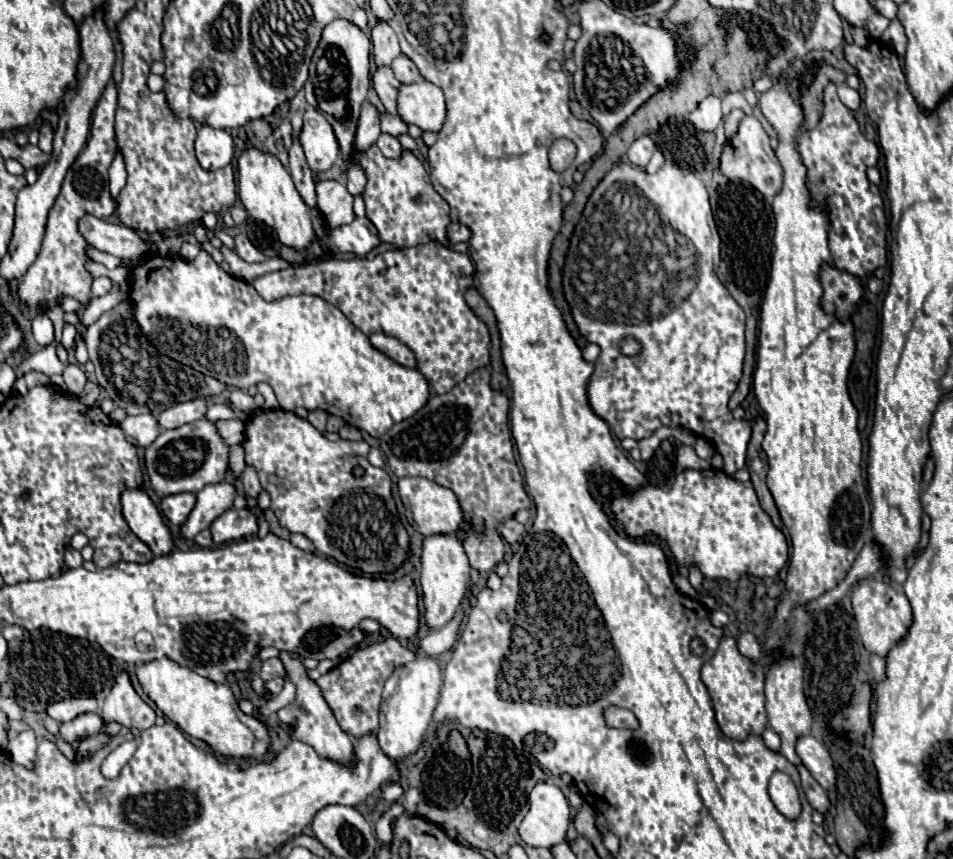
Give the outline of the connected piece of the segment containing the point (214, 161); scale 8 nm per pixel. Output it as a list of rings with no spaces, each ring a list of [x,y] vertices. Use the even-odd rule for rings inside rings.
[[[202,125],[196,137],[196,157],[200,165],[208,171],[226,167],[234,157],[232,135],[224,129],[212,129],[210,125]]]

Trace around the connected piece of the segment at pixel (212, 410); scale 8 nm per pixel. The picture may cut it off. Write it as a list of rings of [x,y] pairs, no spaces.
[[[210,405],[208,407],[208,413],[206,413],[206,419],[210,421],[220,421],[220,419],[238,419],[236,411],[228,405]]]

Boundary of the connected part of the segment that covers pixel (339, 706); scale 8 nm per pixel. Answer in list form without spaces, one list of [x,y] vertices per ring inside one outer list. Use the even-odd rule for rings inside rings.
[[[388,637],[376,645],[358,649],[350,659],[342,661],[338,667],[322,675],[316,683],[322,689],[324,699],[328,701],[338,725],[354,737],[372,733],[378,729],[378,705],[384,689],[384,681],[390,677],[394,667],[404,665],[408,657],[416,657],[410,649],[402,647],[396,637]]]

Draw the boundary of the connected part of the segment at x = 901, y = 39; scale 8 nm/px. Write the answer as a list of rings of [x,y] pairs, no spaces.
[[[892,21],[890,27],[884,31],[882,35],[882,41],[886,41],[896,53],[898,57],[904,55],[904,49],[906,49],[906,35],[904,35],[904,27],[900,25],[900,21]]]

